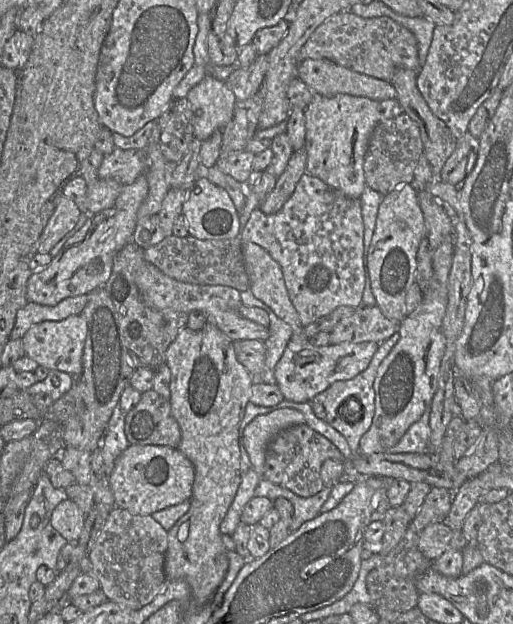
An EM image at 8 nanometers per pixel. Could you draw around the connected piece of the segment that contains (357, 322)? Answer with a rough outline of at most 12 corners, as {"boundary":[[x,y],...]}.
{"boundary":[[375,305],[330,331],[330,344],[383,343],[399,331]]}

